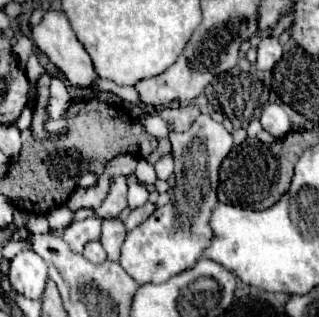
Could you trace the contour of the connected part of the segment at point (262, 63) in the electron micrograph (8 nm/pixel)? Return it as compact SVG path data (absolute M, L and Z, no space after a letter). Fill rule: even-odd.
M266 36L262 38L260 46L258 46L258 60L256 60L256 68L258 70L272 70L276 66L276 62L282 56L282 46L278 44L278 40Z

